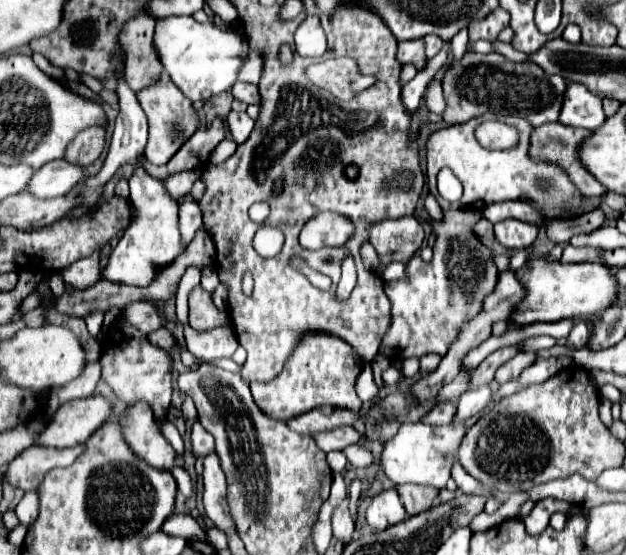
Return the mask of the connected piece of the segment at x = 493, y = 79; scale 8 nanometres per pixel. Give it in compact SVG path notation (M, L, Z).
M468 51L462 61L452 63L446 71L442 87L446 97L444 121L448 125L466 123L484 113L514 113L530 119L534 127L540 127L548 121L558 121L568 83L562 75L546 75L532 61L514 63L500 53L482 55Z

